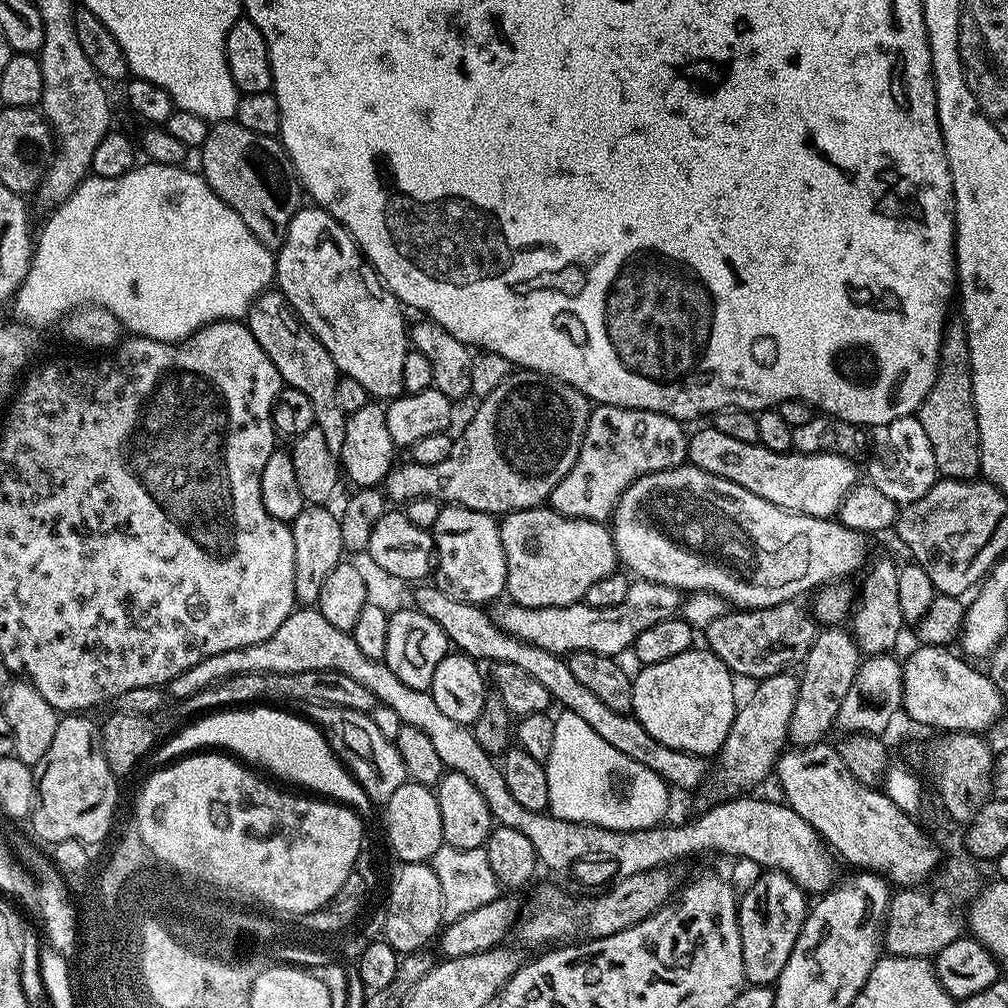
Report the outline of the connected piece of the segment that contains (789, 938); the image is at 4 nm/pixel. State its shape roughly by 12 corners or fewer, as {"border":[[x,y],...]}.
{"border":[[761,871],[739,897],[748,984],[775,985],[809,897]]}

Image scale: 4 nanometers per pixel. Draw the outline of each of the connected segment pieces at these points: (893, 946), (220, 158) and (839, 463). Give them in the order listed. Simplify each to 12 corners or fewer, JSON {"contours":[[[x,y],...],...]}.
{"contours":[[[947,857],[933,892],[893,891],[887,955],[935,958],[961,939],[981,865]],[[235,119],[198,149],[205,182],[279,250],[302,185],[275,136]],[[714,426],[687,463],[823,520],[858,483],[847,456],[766,450]]]}

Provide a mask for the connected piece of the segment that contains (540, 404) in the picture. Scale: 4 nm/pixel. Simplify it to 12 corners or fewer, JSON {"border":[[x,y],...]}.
{"border":[[516,370],[450,454],[397,463],[382,491],[497,518],[541,507],[593,410]]}

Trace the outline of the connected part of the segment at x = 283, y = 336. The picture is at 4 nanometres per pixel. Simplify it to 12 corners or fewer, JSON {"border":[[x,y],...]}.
{"border":[[278,290],[246,317],[281,381],[314,406],[339,457],[347,415],[334,358]]}

